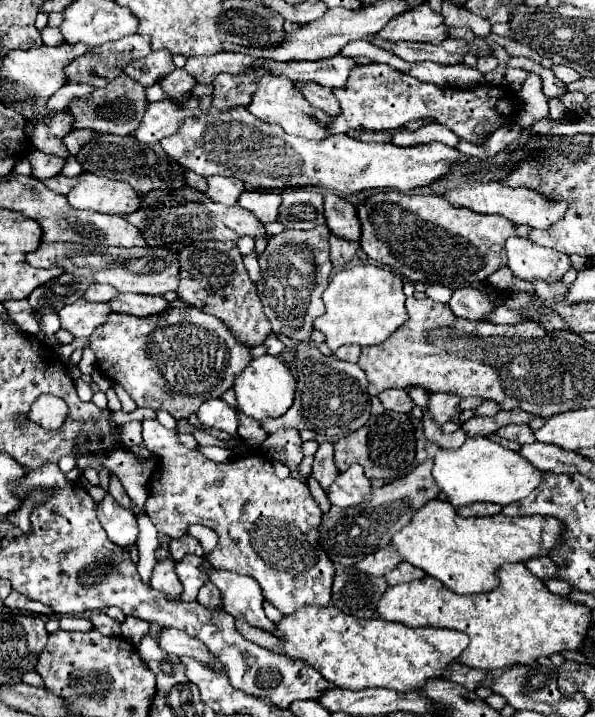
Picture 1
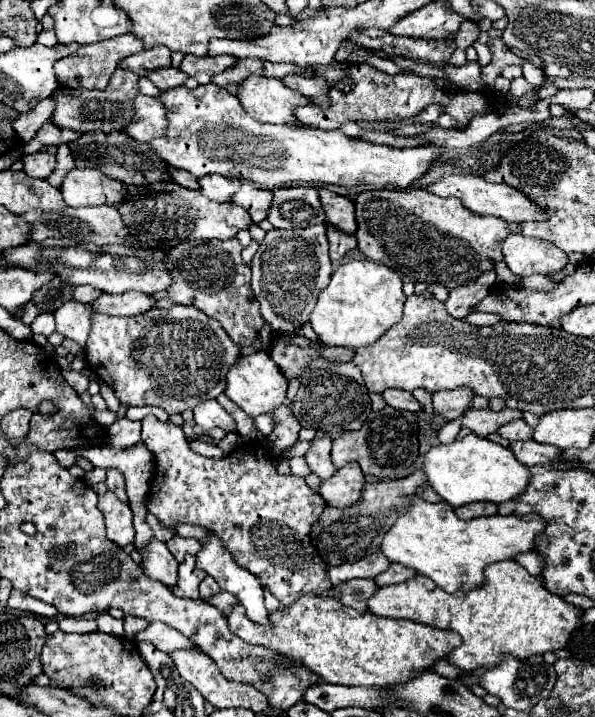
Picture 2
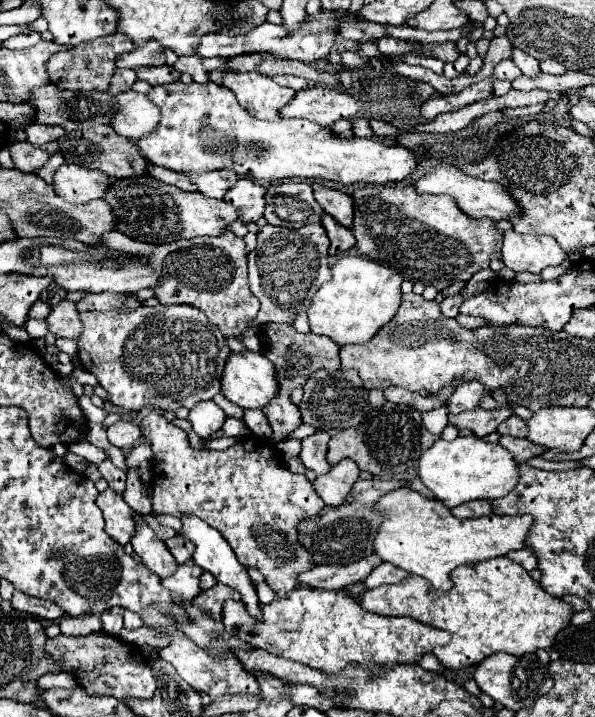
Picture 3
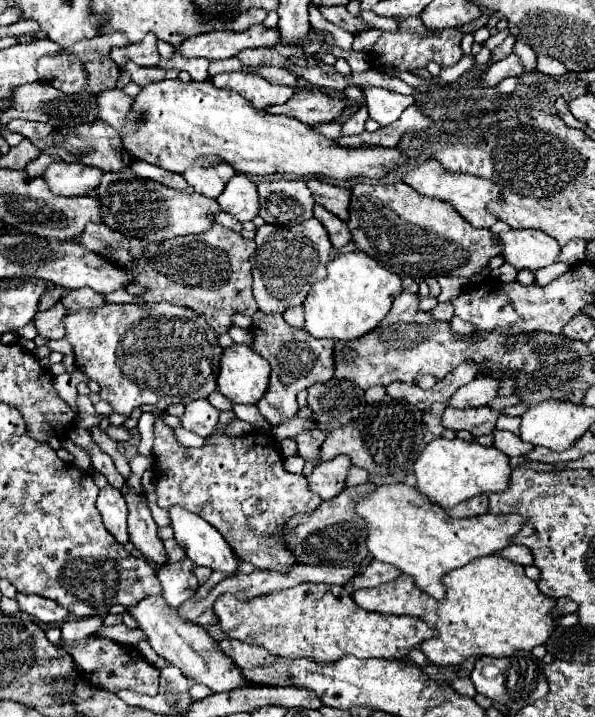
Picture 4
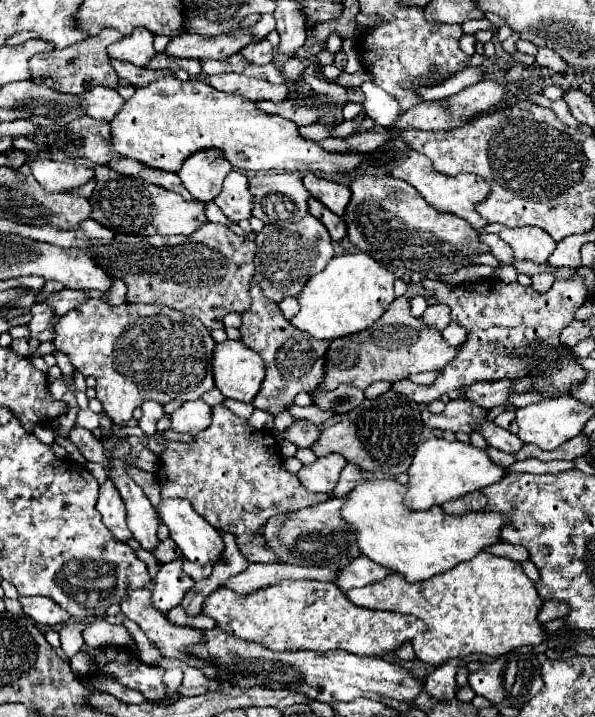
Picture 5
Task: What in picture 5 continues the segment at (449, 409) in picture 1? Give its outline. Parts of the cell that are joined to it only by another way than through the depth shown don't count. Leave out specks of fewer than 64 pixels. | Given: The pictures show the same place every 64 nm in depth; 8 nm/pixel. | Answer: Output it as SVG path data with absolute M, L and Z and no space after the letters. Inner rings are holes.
M510 380L496 382L476 382L464 390L464 398L472 400L482 408L506 406L508 398L514 394L514 384Z

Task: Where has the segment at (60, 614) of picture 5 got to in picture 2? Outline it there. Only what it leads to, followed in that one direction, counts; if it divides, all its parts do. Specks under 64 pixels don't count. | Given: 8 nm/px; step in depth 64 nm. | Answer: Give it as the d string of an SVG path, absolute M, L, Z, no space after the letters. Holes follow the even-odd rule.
M12 590L10 598L8 598L8 607L16 610L24 610L24 612L32 612L36 616L42 616L42 618L56 618L58 616L58 610L52 608L50 604L44 604L32 596L26 596L18 590Z

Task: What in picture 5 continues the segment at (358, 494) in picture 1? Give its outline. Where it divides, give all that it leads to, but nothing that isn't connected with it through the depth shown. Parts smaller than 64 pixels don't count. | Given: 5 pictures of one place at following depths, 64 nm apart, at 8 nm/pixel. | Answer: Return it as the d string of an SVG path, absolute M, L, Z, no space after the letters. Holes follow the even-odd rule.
M328 454L328 456L322 456L322 458L316 458L316 462L312 464L304 464L296 476L298 480L304 484L306 490L310 492L328 492L332 494L336 482L338 482L338 476L340 476L340 470L346 466L346 460L338 454Z

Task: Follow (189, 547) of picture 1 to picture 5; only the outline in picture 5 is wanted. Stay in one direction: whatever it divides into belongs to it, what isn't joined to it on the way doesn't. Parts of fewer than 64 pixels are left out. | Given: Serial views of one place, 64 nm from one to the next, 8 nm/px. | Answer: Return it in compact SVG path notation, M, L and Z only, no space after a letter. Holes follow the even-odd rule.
M172 538L160 540L158 546L152 550L152 554L154 554L154 558L156 558L158 562L162 562L162 564L164 564L164 562L172 562L172 560L176 560L176 558L182 556L180 548L176 548L176 544L174 544Z

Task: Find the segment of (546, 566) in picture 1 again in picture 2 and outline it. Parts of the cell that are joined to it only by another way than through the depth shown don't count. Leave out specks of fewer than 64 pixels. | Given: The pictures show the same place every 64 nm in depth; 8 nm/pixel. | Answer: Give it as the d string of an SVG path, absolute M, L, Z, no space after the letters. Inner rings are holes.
M534 550L518 554L518 556L516 556L516 562L522 564L532 576L538 576L538 574L542 572L542 568L544 568L544 560L542 560Z

